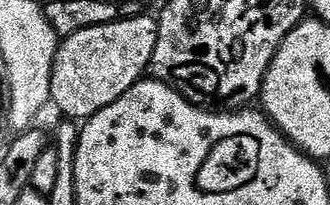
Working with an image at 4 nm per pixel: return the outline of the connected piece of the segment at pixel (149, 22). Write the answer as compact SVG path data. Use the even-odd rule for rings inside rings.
M139 16L137 18L122 18L112 24L100 24L96 28L84 28L84 32L76 32L72 36L61 39L58 43L56 60L52 68L52 88L50 101L53 109L58 109L62 116L70 120L85 120L96 112L108 108L128 88L143 81L144 75L150 69L152 52L156 52L156 36L158 24L153 17Z

